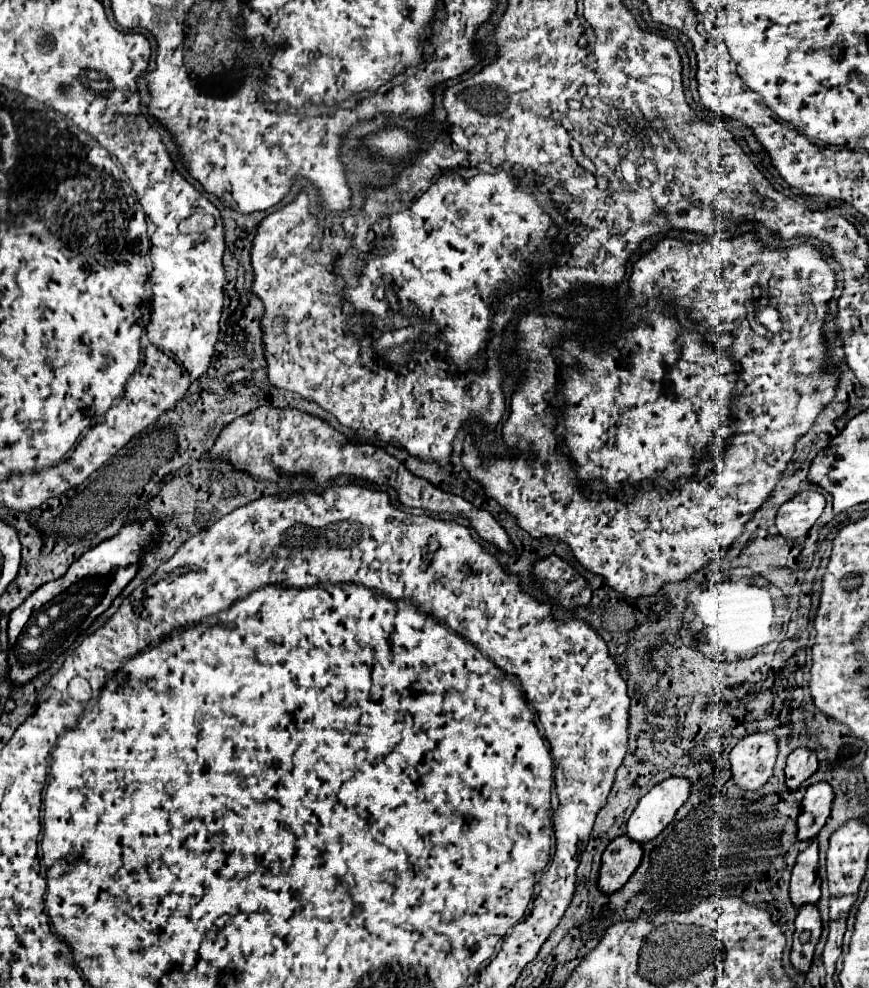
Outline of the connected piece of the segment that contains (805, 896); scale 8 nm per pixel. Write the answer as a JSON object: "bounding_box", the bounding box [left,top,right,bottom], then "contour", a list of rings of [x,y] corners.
{"bounding_box":[791,838,821,908],"contour":[[[817,838],[799,854],[791,874],[791,902],[799,908],[803,904],[817,904],[821,896],[821,878],[817,876],[819,866]]]}

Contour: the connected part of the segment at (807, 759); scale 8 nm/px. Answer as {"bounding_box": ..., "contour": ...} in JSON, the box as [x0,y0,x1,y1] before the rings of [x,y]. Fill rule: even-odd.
{"bounding_box":[785,748,819,790],"contour":[[[795,748],[789,758],[787,758],[787,766],[785,766],[785,774],[787,774],[787,786],[791,786],[793,790],[801,786],[801,782],[805,782],[809,776],[813,776],[819,768],[819,758],[815,750],[809,748]]]}

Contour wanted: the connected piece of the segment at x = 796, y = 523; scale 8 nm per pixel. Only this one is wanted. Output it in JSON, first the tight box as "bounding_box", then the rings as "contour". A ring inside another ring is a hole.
{"bounding_box":[777,492,825,540],"contour":[[[799,492],[795,498],[785,502],[777,512],[777,528],[781,536],[795,540],[805,536],[825,510],[825,496],[819,492]]]}

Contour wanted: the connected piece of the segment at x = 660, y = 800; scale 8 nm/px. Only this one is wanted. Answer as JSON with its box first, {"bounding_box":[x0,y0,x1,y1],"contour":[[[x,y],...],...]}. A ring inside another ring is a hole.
{"bounding_box":[627,776,691,844],"contour":[[[683,776],[665,778],[653,786],[637,804],[627,824],[627,836],[641,844],[659,836],[673,820],[675,812],[685,804],[691,792],[691,782]]]}

